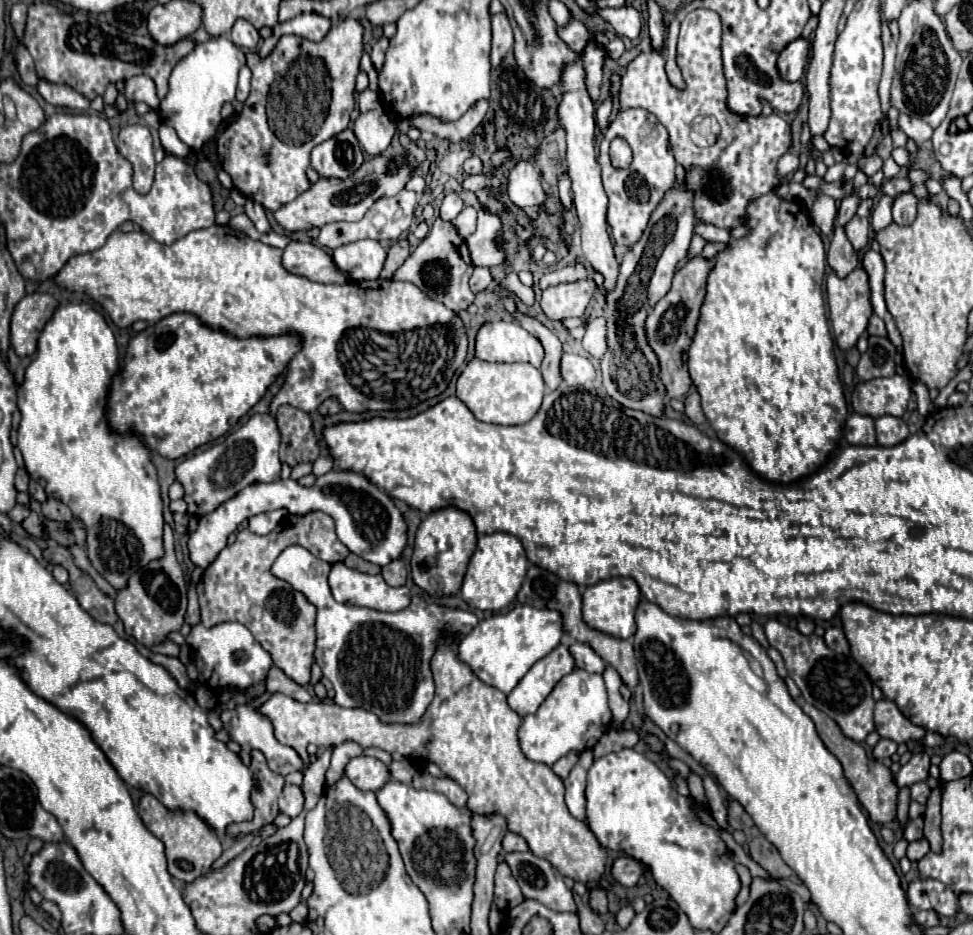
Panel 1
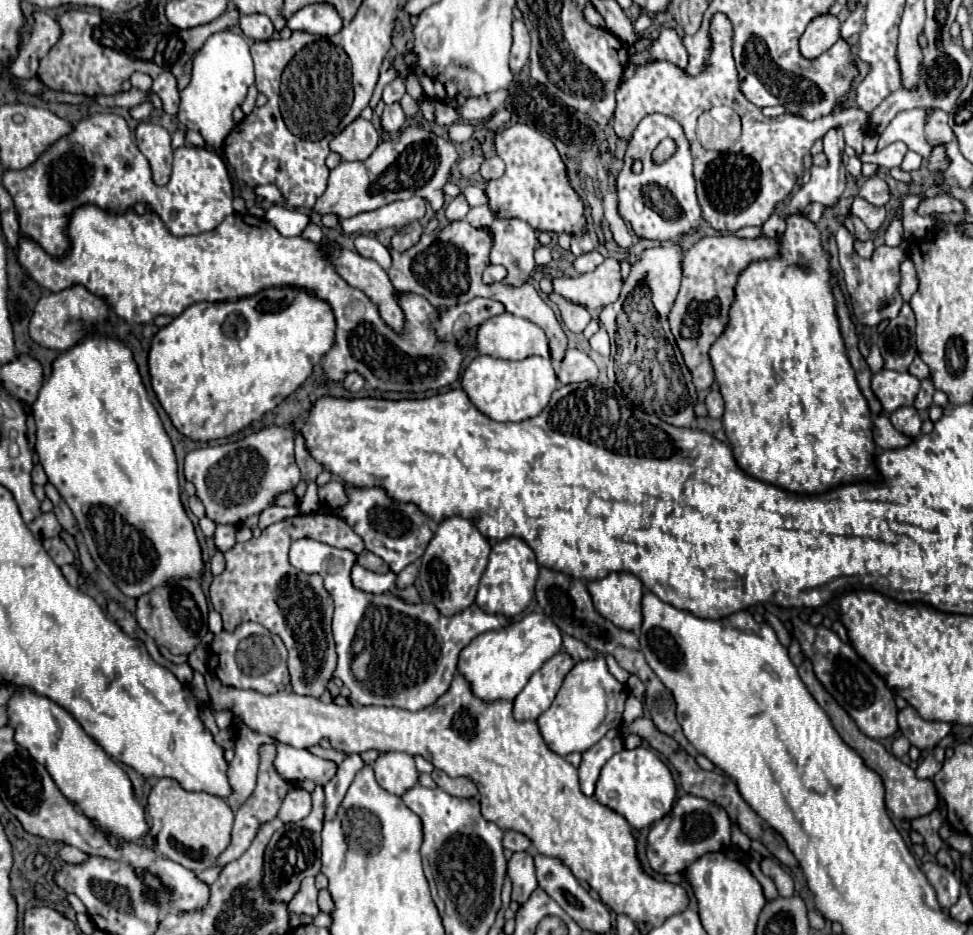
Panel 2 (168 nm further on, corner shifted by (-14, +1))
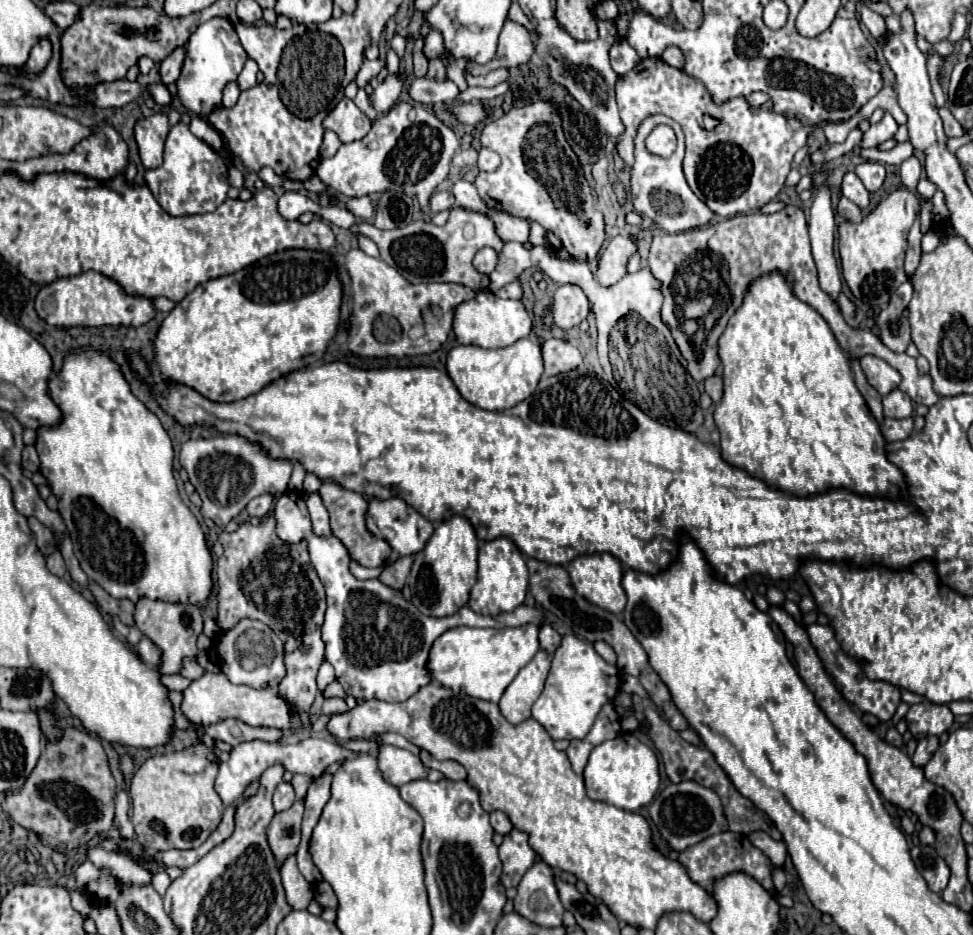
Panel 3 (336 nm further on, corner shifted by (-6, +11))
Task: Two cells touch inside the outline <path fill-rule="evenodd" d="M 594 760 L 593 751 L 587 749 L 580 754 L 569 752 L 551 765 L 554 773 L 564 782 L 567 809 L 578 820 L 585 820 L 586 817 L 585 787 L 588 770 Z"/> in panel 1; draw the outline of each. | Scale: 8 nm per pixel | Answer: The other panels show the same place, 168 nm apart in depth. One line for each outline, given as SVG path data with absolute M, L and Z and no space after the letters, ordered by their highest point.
M587 749L586 752L580 753L576 765L570 770L568 777L563 779L567 809L578 820L585 820L586 817L585 787L588 770L590 770L594 760L592 750Z
M569 752L564 757L560 757L556 763L551 765L552 770L560 779L566 779L568 777L570 770L576 765L576 762L579 760L579 754L576 752Z

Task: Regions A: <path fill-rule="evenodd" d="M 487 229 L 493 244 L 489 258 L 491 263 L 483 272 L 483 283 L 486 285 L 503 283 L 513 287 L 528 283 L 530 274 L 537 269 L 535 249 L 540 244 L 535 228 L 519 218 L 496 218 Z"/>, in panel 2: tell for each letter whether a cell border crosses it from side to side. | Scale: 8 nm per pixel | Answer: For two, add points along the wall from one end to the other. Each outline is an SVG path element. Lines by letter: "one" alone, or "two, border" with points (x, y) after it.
A: two, border (490, 263), (501, 264), (507, 270), (507, 275), (503, 282)

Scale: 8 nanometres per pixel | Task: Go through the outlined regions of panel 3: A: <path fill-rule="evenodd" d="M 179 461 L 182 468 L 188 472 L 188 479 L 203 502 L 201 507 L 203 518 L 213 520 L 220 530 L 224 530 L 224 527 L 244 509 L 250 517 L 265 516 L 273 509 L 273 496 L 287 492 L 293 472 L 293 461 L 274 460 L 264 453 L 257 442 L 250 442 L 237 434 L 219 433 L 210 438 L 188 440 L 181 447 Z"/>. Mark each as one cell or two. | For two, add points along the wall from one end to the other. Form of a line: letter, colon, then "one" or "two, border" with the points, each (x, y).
A: two, border (272, 496), (269, 493), (260, 494), (254, 497), (245, 506), (246, 508)

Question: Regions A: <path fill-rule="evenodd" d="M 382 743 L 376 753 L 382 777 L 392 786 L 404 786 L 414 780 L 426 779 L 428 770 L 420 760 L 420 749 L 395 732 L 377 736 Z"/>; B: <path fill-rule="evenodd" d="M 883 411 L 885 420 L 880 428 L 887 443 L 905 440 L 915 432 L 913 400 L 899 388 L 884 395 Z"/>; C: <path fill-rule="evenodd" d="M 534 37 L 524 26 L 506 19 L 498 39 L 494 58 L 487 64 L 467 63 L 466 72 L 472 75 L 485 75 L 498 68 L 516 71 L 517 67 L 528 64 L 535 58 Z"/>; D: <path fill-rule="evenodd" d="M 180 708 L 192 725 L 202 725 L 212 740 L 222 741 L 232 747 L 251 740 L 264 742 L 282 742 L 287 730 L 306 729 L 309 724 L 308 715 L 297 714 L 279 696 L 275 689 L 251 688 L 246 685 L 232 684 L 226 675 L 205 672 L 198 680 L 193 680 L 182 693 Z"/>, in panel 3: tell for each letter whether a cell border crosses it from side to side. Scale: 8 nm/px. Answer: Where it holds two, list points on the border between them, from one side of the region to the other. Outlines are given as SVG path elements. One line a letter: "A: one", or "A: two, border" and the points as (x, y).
A: two, border (382, 743), (389, 743), (408, 749), (418, 756)
B: two, border (885, 417), (899, 418), (912, 417)
C: one
D: two, border (206, 727), (226, 717), (235, 717), (254, 726), (276, 727), (284, 733)

